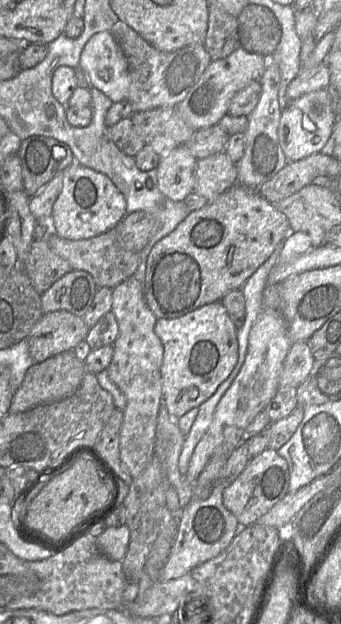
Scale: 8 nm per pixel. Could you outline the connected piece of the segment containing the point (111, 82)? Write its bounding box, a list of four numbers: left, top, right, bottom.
[79,32,130,103]

